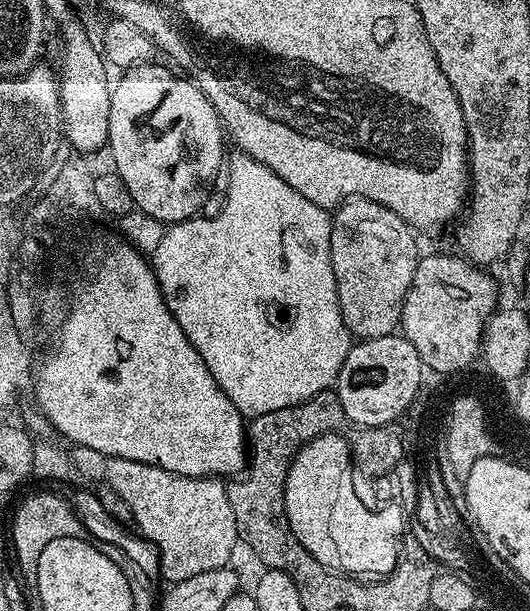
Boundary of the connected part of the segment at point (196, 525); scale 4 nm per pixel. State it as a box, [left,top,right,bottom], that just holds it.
[32,441,238,583]

